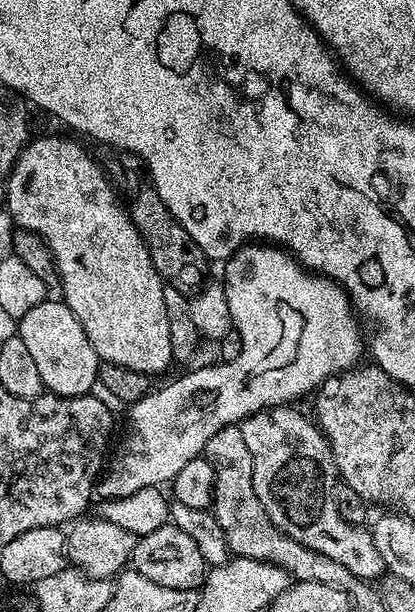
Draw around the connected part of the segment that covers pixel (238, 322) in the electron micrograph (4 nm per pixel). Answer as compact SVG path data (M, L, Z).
M249 242L237 249L224 261L227 308L232 327L241 341L241 348L234 360L212 364L210 368L189 370L186 376L165 384L161 389L150 391L139 402L128 405L129 417L125 420L125 437L117 448L117 461L113 469L102 475L95 485L101 500L123 498L135 494L135 490L168 485L191 462L202 455L205 443L228 424L240 425L251 414L265 408L292 405L293 400L312 393L321 387L321 381L339 372L347 372L363 356L362 325L349 302L349 296L341 285L314 274L298 264L284 248L266 246L261 242Z

